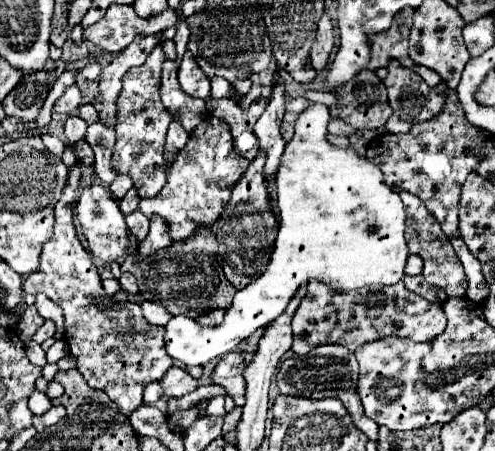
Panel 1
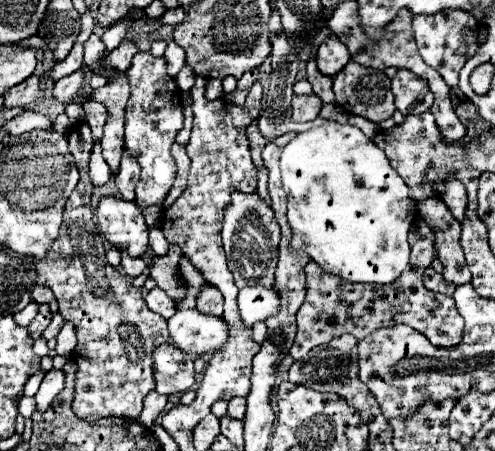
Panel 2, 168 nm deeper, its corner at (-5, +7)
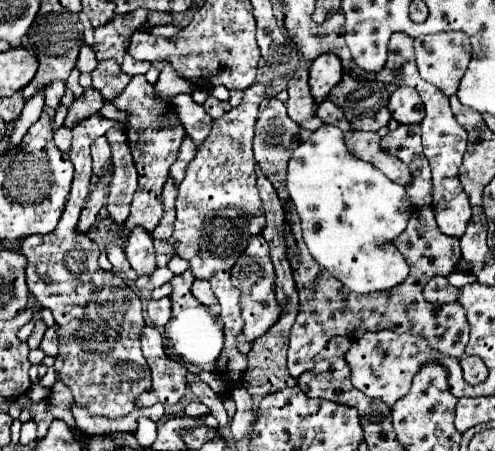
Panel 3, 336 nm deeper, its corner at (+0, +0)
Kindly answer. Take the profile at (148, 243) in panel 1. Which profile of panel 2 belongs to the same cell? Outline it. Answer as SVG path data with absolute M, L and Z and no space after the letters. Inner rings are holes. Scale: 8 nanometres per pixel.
M174 244L168 250L168 256L154 256L152 258L152 278L156 284L174 300L184 300L184 280L180 280L180 258L182 252Z

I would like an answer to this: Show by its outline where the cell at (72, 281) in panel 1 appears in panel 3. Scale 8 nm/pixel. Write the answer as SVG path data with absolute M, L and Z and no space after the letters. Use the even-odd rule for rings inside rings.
M91 115L73 127L73 141L67 155L75 165L75 183L59 225L53 233L31 235L21 243L21 253L27 257L27 287L39 305L51 309L59 325L59 355L53 365L59 381L67 383L73 391L75 403L91 415L109 419L129 415L135 409L137 397L151 387L151 371L139 341L147 327L141 299L121 277L97 265L97 243L85 231L77 229L81 209L91 193L89 147L113 125L115 121L111 119Z

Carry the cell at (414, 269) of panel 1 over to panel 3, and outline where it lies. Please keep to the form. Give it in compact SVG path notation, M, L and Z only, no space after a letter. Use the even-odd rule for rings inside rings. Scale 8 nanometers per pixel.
M451 273L451 275L447 275L447 281L451 283L451 285L455 285L455 287L463 287L463 285L467 285L467 283L473 283L475 281L475 277L471 275L471 273Z

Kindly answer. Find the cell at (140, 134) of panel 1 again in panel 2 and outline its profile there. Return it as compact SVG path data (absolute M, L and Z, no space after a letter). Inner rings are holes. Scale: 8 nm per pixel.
M138 52L128 68L130 100L126 108L126 150L142 166L142 178L136 188L136 204L142 208L162 204L176 178L176 164L170 154L176 134L184 126L184 114L180 104L180 90L176 82L166 74L166 60L154 58L150 52Z

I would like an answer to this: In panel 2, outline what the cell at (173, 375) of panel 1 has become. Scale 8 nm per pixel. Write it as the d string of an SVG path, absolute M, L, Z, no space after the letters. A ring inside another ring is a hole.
M172 344L156 346L154 356L154 380L156 392L178 394L188 392L194 384L194 360L186 352L180 352Z

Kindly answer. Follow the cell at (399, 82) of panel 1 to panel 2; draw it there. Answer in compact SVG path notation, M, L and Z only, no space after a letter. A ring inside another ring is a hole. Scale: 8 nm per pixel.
M398 70L398 74L392 80L392 94L396 100L396 108L404 116L424 114L430 110L434 102L434 96L428 84L422 78L416 78L408 70Z

